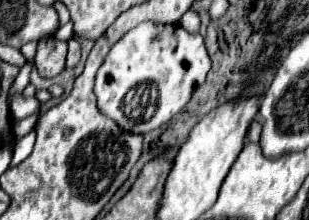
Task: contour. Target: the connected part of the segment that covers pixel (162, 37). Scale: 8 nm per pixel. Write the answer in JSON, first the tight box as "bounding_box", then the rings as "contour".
{"bounding_box":[95,23,211,135],"contour":[[[141,23],[123,35],[105,57],[95,77],[99,111],[113,119],[123,131],[145,135],[175,117],[205,81],[211,69],[203,37],[179,25]]]}

